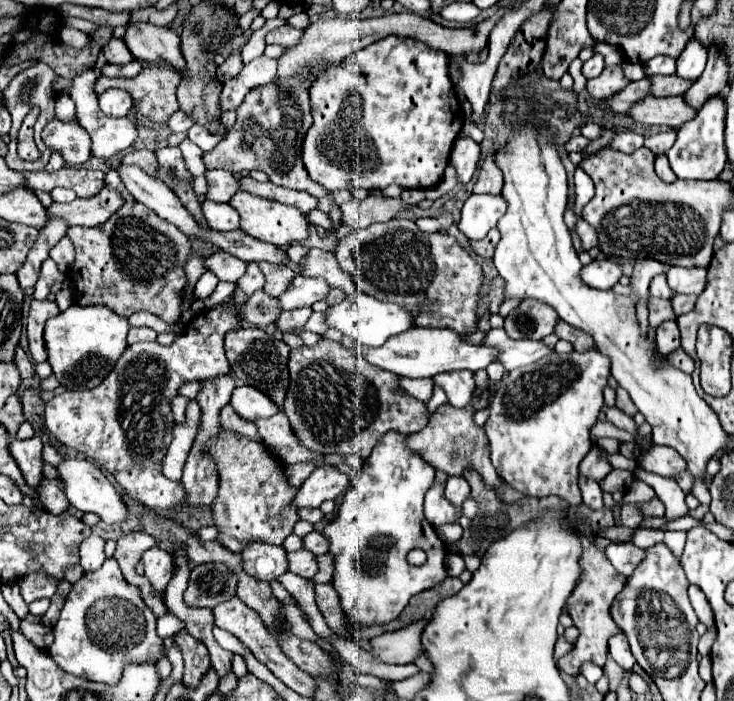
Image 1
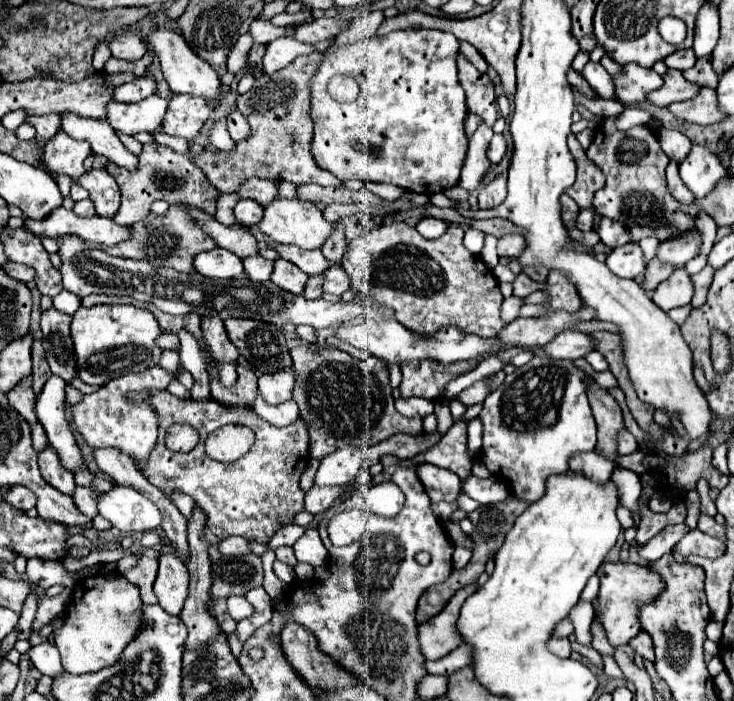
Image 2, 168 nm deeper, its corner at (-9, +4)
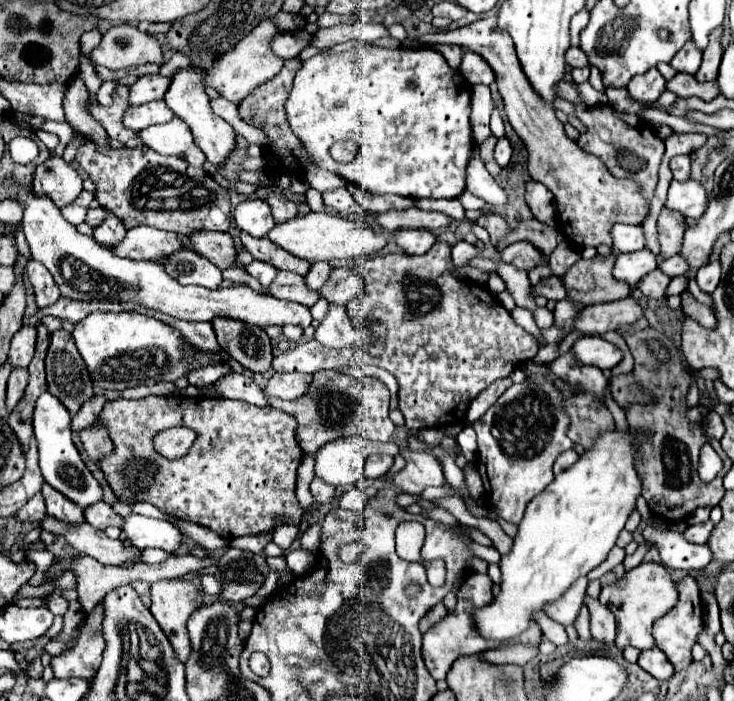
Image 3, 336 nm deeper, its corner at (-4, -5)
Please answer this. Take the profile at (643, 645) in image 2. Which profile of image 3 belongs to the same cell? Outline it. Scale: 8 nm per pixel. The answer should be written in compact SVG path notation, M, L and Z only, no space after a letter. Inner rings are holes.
M650 648L650 650L642 650L640 658L638 658L638 666L644 668L648 674L652 674L658 680L668 680L674 674L672 664L668 662L666 654L662 654L660 648Z

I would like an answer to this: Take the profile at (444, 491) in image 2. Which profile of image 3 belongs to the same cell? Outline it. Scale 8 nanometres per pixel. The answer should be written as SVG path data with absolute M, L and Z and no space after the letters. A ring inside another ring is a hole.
M396 428L396 444L400 454L406 458L406 466L396 474L386 474L384 478L394 482L400 492L406 494L422 494L428 486L444 486L444 474L438 460L424 452L410 452L408 450L410 434L404 428Z

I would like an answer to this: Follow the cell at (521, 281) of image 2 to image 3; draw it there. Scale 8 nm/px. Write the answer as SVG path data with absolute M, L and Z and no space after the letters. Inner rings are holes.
M548 276L542 282L538 282L536 286L530 286L530 296L532 298L544 296L546 300L564 300L566 292L564 292L564 286L558 276Z

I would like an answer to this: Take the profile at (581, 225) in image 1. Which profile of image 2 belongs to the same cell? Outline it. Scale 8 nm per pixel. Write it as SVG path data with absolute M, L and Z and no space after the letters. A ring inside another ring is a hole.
M607 217L601 219L599 237L601 237L601 241L603 241L607 247L611 247L611 249L621 247L621 245L625 245L625 243L631 241L631 233L627 231L627 227L625 227L623 223L613 221L613 219L607 219Z

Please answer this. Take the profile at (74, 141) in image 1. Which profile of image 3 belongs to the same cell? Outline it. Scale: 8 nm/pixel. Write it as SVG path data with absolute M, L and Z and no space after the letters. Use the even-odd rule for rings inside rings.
M50 156L36 168L34 174L34 192L46 194L54 200L58 208L72 204L78 192L82 190L82 178L76 168L60 156Z

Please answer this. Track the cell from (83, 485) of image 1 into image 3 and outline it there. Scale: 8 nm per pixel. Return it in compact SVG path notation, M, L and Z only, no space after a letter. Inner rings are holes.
M128 514L122 518L122 536L128 538L138 550L162 548L166 552L174 552L182 542L180 530L170 522L142 514Z

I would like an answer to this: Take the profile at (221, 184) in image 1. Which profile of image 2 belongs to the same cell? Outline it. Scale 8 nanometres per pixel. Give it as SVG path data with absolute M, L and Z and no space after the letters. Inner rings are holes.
M255 179L255 181L245 181L239 189L239 197L243 199L255 199L263 207L269 205L273 199L279 195L279 183L277 181L267 181L267 179Z

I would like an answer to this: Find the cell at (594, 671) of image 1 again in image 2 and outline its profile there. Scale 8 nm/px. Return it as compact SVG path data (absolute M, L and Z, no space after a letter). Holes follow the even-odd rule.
M579 599L579 603L569 611L567 619L573 623L575 627L575 637L579 643L583 643L585 647L591 645L591 633L589 633L589 627L591 627L591 621L593 621L593 605Z

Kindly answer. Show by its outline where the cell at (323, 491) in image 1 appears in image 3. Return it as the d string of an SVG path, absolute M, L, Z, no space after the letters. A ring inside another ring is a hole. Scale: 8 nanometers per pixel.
M352 436L328 442L316 454L316 476L330 486L350 486L362 478L368 454L398 454L396 444L378 444L366 436Z

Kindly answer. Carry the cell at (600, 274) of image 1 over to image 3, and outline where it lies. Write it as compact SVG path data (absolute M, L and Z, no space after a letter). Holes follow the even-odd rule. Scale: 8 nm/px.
M638 250L630 254L618 254L612 268L612 276L616 280L626 282L634 290L650 270L656 270L656 256L650 250Z

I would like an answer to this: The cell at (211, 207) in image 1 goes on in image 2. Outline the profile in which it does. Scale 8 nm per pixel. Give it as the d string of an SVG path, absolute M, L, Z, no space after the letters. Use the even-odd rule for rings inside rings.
M241 199L235 205L235 217L245 227L257 225L263 219L263 207L257 201L253 201L253 199Z

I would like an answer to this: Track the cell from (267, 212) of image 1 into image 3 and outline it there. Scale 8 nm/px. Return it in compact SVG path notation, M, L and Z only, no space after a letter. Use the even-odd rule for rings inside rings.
M310 212L306 216L294 216L290 222L276 224L270 234L266 234L268 240L272 240L276 246L284 248L286 252L304 258L308 262L320 262L320 260L350 260L350 258L362 258L372 256L380 252L386 246L386 238L376 234L368 224L340 218L328 212Z

